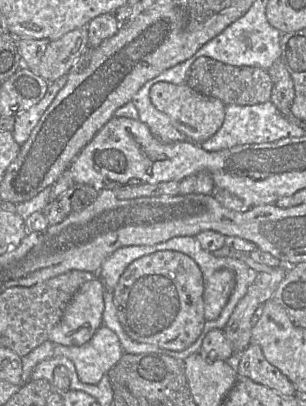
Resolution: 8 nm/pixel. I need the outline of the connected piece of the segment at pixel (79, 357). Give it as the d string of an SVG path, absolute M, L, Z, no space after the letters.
M102 325L86 344L54 345L52 357L68 358L74 363L80 381L94 385L115 367L123 354L117 335Z

